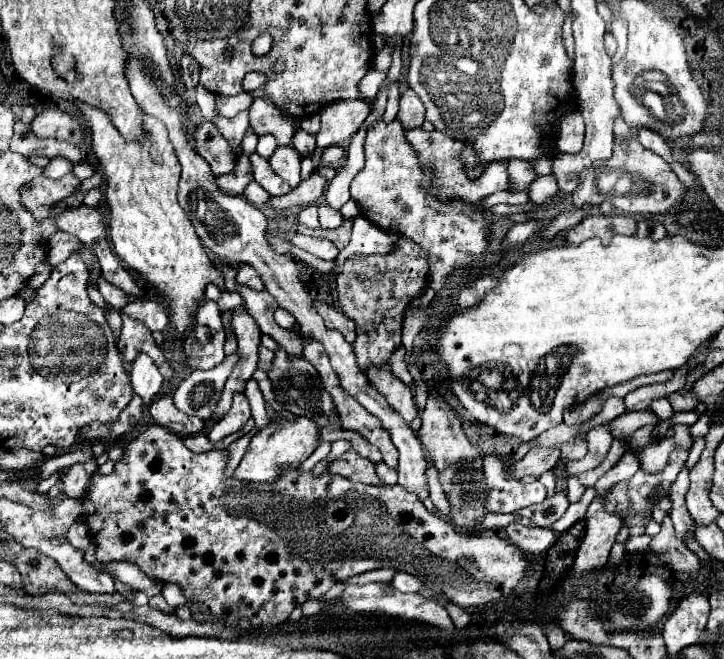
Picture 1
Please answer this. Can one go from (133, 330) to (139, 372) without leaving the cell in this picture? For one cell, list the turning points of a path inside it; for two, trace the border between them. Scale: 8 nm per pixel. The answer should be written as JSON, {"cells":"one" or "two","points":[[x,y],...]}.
{"cells":"two","points":[[128,365],[136,361],[140,353],[149,355],[162,374],[164,387]]}

